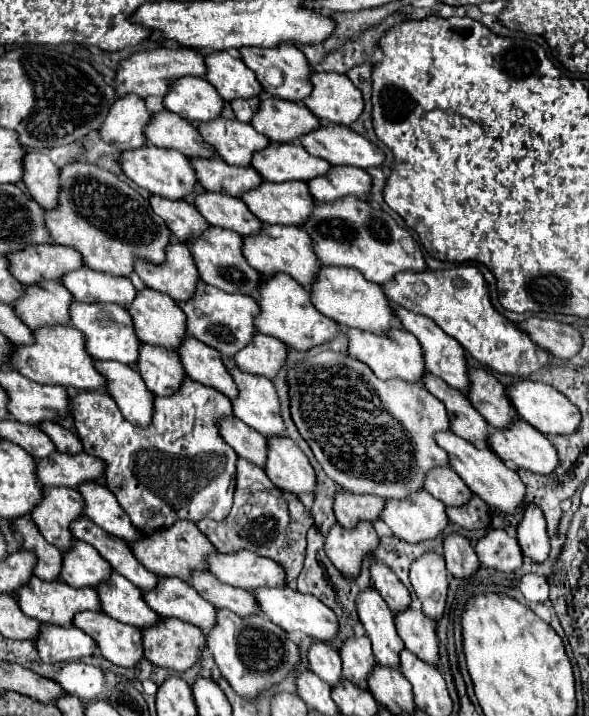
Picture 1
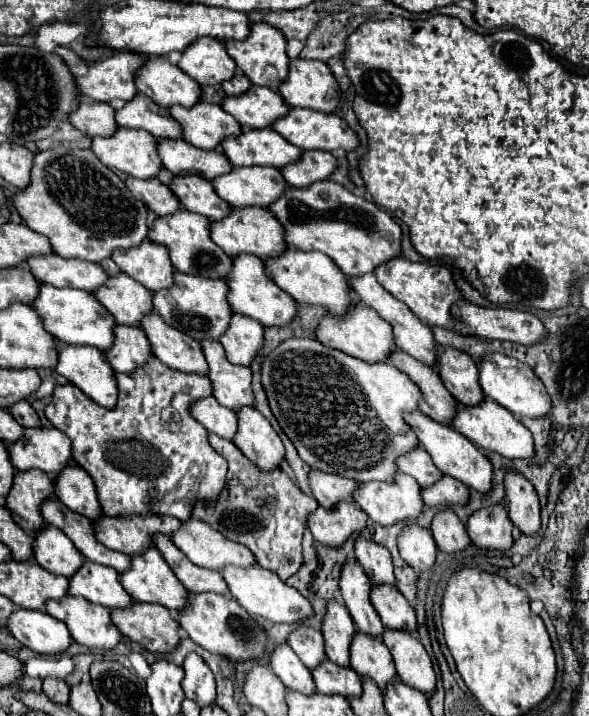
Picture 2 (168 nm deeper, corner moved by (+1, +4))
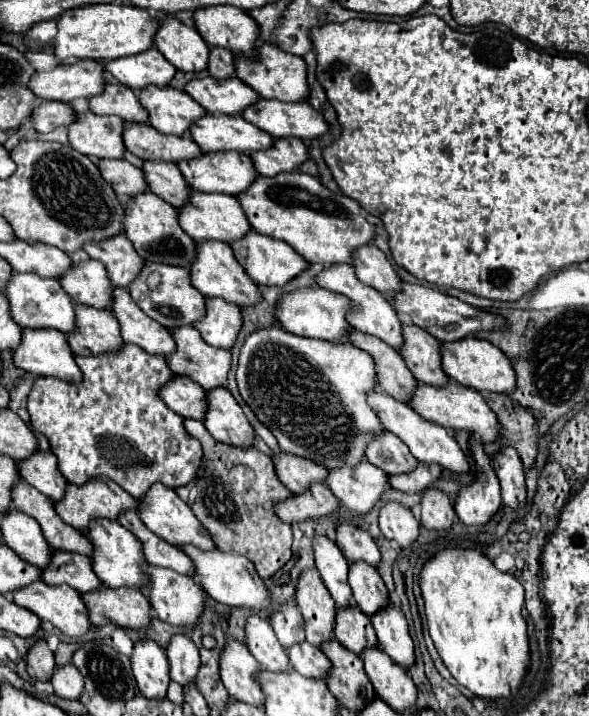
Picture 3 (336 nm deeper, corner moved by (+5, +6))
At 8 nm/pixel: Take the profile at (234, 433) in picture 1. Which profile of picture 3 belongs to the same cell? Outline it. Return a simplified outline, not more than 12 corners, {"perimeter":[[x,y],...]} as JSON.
{"perimeter":[[174,375],[158,397],[174,413],[202,419],[206,391]]}

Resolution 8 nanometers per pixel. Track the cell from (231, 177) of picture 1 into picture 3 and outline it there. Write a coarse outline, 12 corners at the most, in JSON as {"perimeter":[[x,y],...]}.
{"perimeter":[[124,123],[124,147],[140,159],[176,163],[202,153],[188,135]]}

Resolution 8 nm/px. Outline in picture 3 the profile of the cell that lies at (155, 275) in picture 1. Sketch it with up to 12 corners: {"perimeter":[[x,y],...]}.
{"perimeter":[[124,233],[82,249],[126,287],[144,261]]}

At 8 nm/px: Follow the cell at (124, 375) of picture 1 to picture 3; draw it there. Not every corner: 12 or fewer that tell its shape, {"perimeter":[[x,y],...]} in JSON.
{"perimeter":[[24,329],[12,349],[18,369],[82,381],[66,335]]}

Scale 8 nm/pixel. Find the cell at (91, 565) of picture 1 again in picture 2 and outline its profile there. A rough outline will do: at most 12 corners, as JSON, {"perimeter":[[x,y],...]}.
{"perimeter":[[54,525],[36,535],[36,561],[72,577],[84,555]]}

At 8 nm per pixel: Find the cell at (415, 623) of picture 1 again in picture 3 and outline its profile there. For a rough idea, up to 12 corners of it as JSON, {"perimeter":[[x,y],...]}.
{"perimeter":[[354,561],[348,585],[370,617],[386,605],[388,589],[376,567]]}

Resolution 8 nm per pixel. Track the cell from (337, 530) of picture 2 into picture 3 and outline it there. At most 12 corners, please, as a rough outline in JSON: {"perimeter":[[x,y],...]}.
{"perimeter":[[324,483],[274,505],[286,523],[324,517],[338,499]]}

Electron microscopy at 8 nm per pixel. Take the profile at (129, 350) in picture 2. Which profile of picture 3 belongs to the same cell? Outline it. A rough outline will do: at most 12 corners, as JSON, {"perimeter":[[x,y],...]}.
{"perimeter":[[74,305],[66,333],[74,355],[118,349],[118,321],[106,309]]}

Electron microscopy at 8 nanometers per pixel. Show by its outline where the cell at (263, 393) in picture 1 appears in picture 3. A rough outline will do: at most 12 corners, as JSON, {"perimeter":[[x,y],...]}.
{"perimeter":[[190,325],[170,331],[170,371],[206,391],[226,385],[230,351],[206,345]]}

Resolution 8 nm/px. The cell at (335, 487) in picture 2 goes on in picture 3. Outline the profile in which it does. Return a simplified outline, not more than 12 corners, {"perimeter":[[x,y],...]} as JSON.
{"perimeter":[[284,453],[272,455],[276,477],[292,493],[324,481],[326,467]]}

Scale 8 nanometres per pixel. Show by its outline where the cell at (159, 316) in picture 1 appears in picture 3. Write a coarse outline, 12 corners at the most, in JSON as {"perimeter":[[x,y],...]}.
{"perimeter":[[100,261],[72,263],[58,283],[76,303],[110,307]]}

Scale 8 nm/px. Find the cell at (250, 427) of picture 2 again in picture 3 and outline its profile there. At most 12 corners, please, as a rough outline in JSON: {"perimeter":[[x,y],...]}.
{"perimeter":[[224,387],[206,391],[204,427],[216,441],[252,447],[254,429]]}

